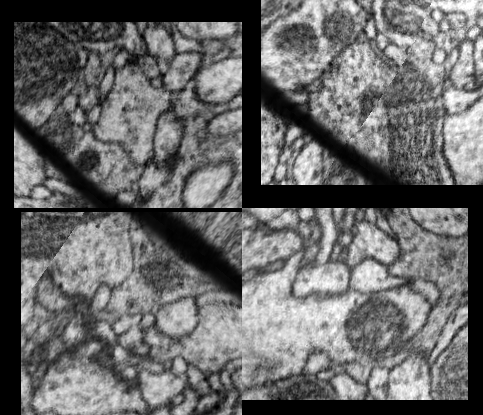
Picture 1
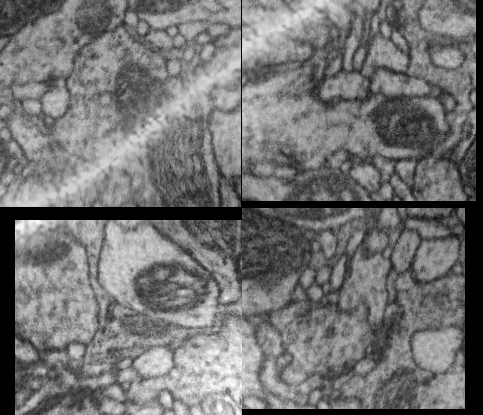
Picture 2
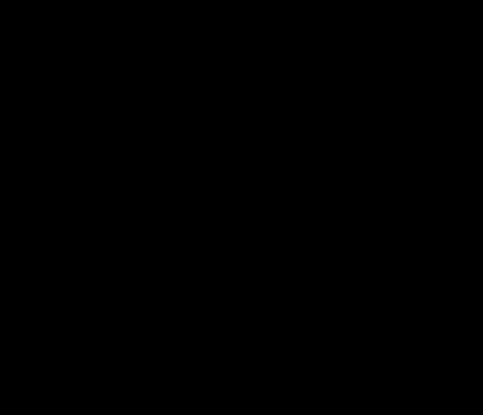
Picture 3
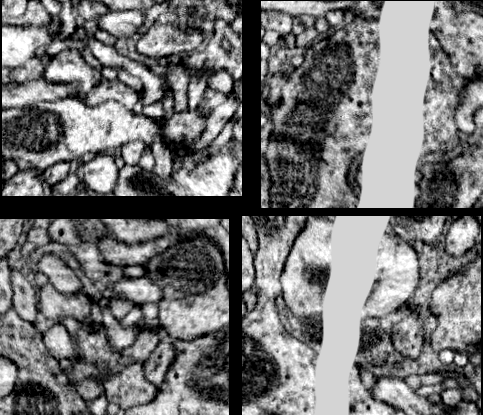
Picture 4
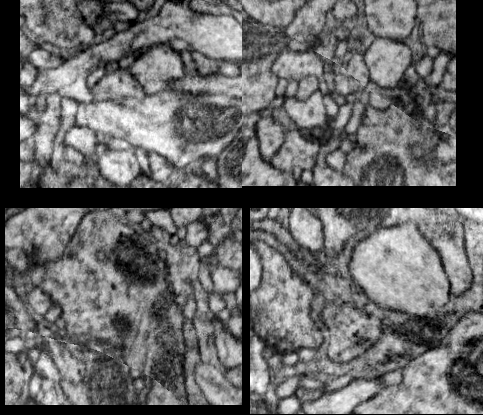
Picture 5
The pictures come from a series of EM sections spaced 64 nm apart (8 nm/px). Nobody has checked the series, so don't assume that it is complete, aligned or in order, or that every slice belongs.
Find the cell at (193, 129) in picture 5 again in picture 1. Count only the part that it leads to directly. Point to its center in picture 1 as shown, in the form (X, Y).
(250, 335)

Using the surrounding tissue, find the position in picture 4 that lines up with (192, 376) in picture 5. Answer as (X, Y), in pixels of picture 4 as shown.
(269, 179)

